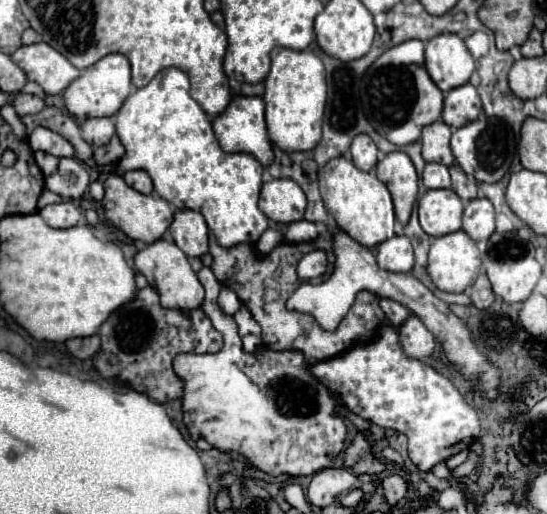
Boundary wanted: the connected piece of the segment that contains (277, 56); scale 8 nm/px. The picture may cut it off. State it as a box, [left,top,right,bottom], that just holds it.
[265,47,327,151]

